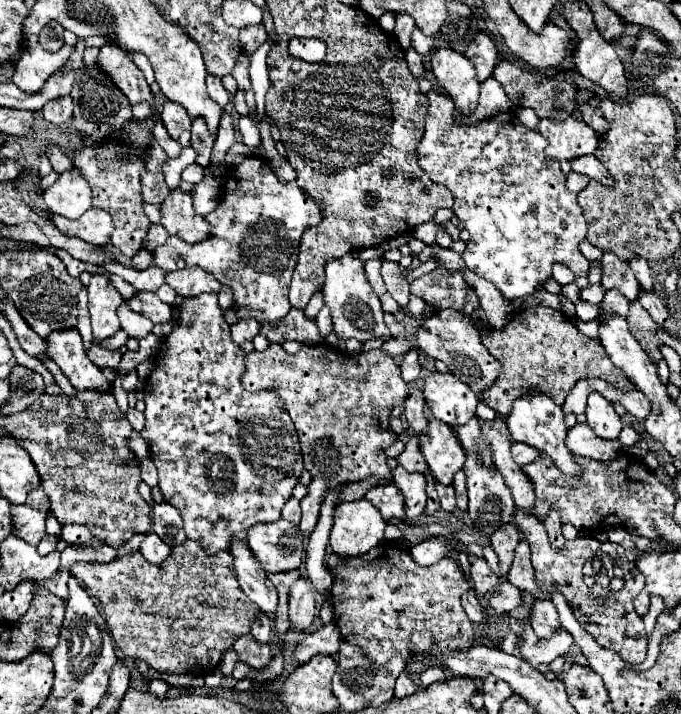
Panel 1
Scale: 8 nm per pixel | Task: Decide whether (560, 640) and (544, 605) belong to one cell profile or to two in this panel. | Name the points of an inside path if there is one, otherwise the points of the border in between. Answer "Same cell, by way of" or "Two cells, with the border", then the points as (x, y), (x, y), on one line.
Two cells, with the border (529, 616), (530, 624), (532, 624), (532, 630), (534, 630), (534, 632), (540, 638), (549, 638), (549, 635), (552, 635), (553, 631), (561, 629)

